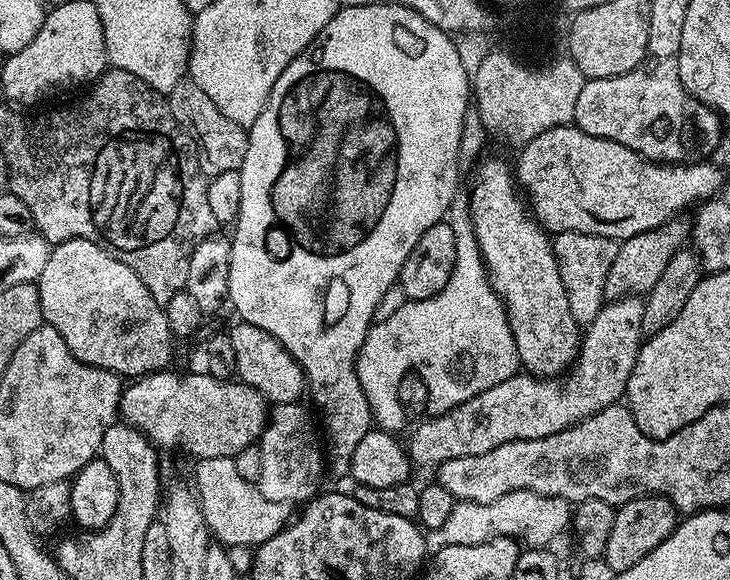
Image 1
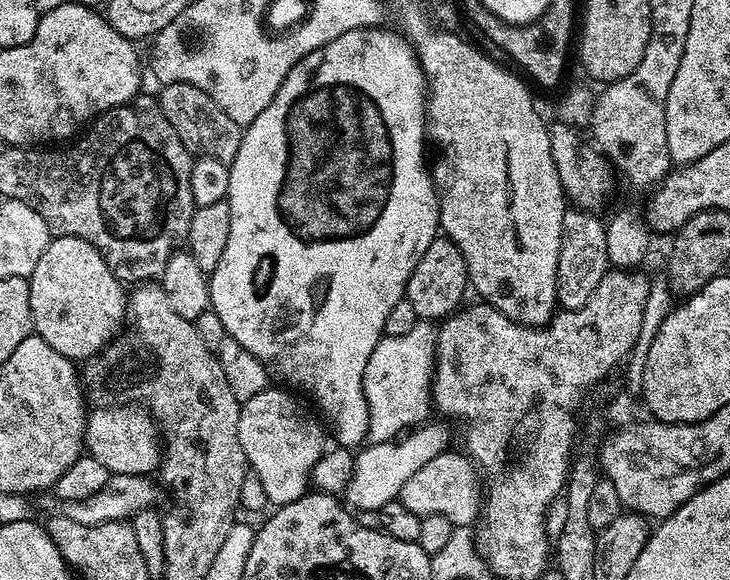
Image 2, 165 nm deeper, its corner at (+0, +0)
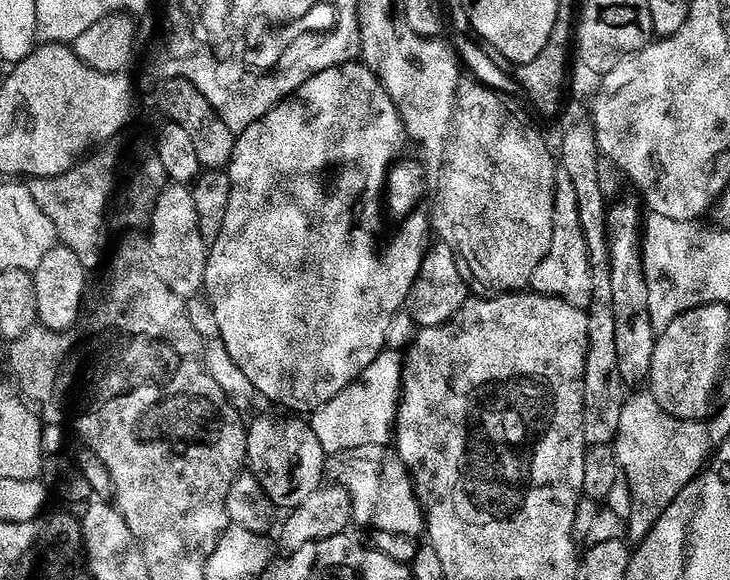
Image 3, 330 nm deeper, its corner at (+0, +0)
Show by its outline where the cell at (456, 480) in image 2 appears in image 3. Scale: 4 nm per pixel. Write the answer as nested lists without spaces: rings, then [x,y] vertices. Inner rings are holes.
[[[375,444],[333,452],[326,460],[326,476],[348,492],[355,523],[369,524],[368,528],[372,530],[393,531],[394,534],[415,538],[425,531],[424,510],[420,506],[420,499],[416,497],[412,478],[395,447]]]

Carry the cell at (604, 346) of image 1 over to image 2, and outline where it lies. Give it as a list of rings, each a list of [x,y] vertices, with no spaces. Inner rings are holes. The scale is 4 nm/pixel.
[[[421,423],[397,439],[377,444],[369,443],[361,447],[352,461],[352,477],[344,487],[343,499],[353,509],[359,511],[378,510],[379,507],[395,501],[399,497],[402,486],[406,484],[406,478],[410,478],[415,471],[426,466],[430,458],[438,458],[440,452],[449,451],[447,428],[449,425],[432,423]]]

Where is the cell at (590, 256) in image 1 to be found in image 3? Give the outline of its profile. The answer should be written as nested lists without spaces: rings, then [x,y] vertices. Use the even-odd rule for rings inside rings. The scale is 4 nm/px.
[[[561,167],[556,169],[556,185],[554,186],[554,230],[550,234],[550,250],[546,250],[546,258],[534,266],[531,291],[540,292],[543,296],[557,296],[570,306],[587,309],[590,302],[590,258],[586,252],[586,238],[582,236],[582,221],[578,218],[578,197],[574,194],[574,182],[570,182],[570,174]]]

